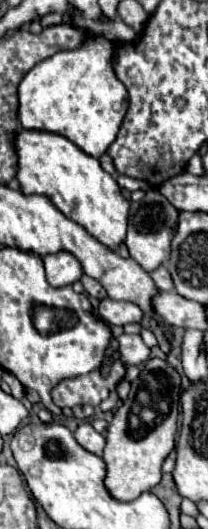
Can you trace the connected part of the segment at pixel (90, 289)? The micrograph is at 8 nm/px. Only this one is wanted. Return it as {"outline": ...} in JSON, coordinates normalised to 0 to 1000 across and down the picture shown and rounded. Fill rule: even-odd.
{"outline":[[[399,518],[399,526],[389,526],[389,537],[399,537],[399,544],[409,544],[409,552],[428,556],[428,560],[447,560],[447,563],[476,563],[476,567],[495,567],[495,563],[514,563],[514,552],[505,552],[505,544],[457,529],[457,526],[438,526],[438,522],[418,522],[418,518]]]}

